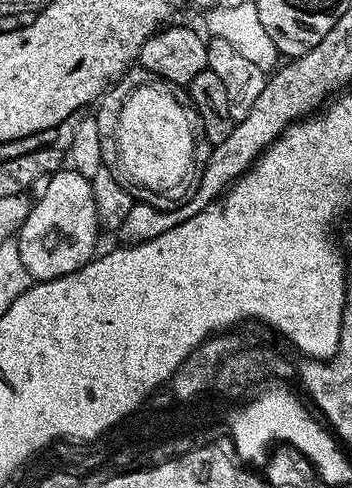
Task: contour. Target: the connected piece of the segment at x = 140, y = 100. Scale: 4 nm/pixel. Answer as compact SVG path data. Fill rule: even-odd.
M156 83L139 85L124 100L116 132L118 169L137 190L145 189L160 197L183 198L197 184L208 161L210 146L195 109L183 100L180 102L171 88L152 84Z

